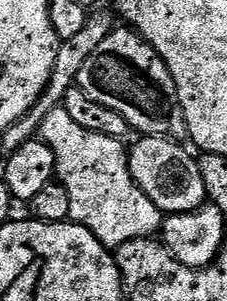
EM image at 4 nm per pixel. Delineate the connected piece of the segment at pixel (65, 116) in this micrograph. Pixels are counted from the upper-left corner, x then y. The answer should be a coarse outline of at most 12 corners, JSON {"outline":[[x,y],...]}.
{"outline":[[65,109],[37,134],[70,221],[108,248],[158,235],[165,215],[128,147]]}

